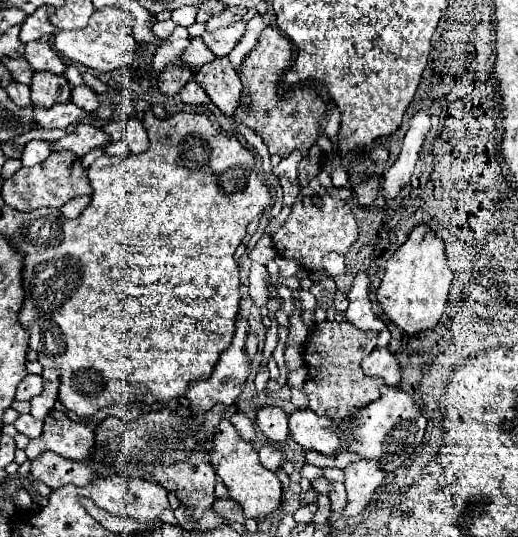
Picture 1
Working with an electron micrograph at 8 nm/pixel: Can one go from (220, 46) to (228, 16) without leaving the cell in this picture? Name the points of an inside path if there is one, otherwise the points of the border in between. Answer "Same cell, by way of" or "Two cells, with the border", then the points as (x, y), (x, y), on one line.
Two cells, with the border (206, 31), (216, 32), (217, 30), (219, 30), (219, 28), (224, 28), (225, 26), (229, 26), (229, 24), (234, 24), (235, 22), (242, 20)

